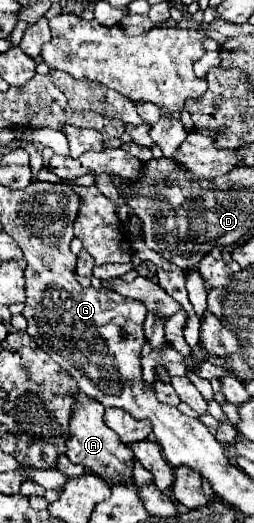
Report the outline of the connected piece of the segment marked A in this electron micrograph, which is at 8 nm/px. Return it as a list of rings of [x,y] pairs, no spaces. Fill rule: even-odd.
[[[79,391],[79,399],[75,405],[75,413],[71,417],[71,439],[67,439],[67,457],[73,463],[83,465],[87,471],[99,475],[103,481],[113,485],[133,485],[133,451],[119,443],[119,437],[103,423],[103,411],[105,407],[99,401],[93,401],[91,397],[83,395]]]

